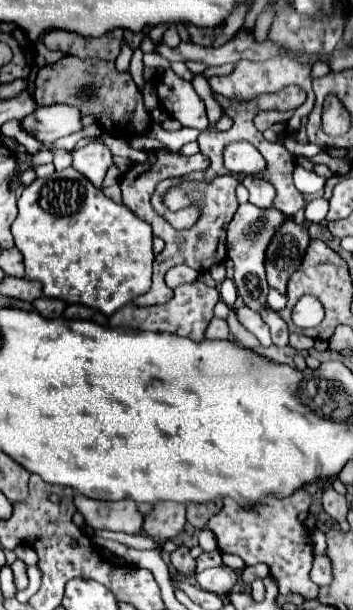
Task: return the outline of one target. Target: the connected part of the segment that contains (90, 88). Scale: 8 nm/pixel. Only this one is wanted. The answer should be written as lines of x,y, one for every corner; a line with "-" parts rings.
63,56
61,60
43,66
35,80
33,98
39,106
51,106
51,104
77,106
83,116
95,116
97,124
107,134
113,134
123,140
143,136
145,132
149,132
149,126
153,124
131,74
119,72
115,64
107,60
91,60
91,58
81,60
75,56

